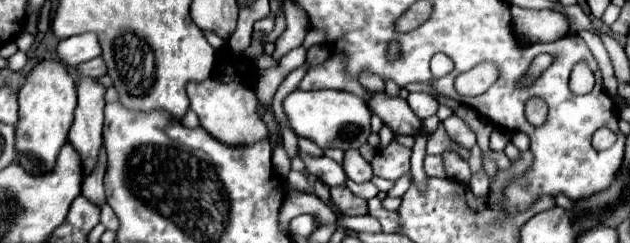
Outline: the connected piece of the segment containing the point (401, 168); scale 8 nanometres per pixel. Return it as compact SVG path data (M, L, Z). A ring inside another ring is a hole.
M393 140L385 150L377 152L377 156L371 160L371 166L375 176L387 180L399 180L401 176L411 174L409 160L411 160L411 150Z

